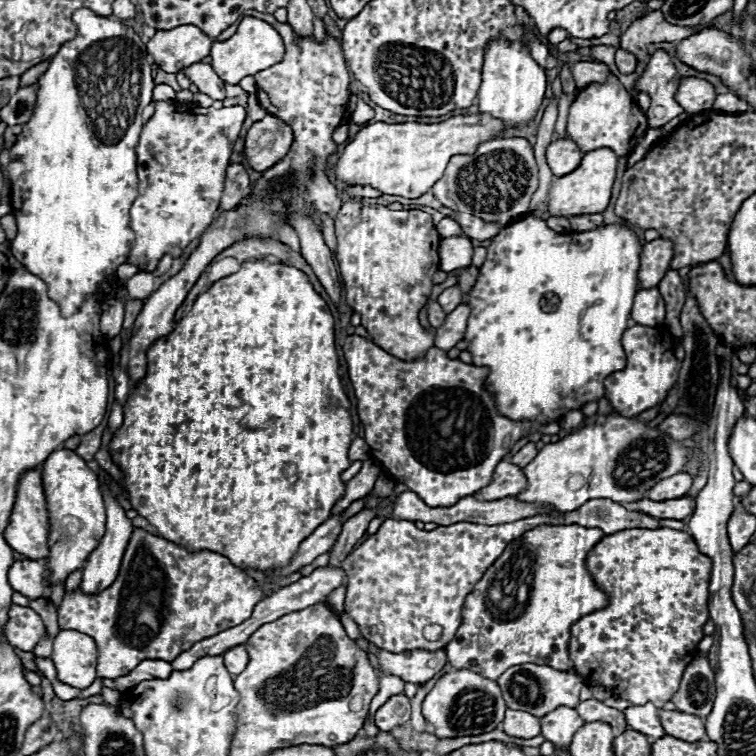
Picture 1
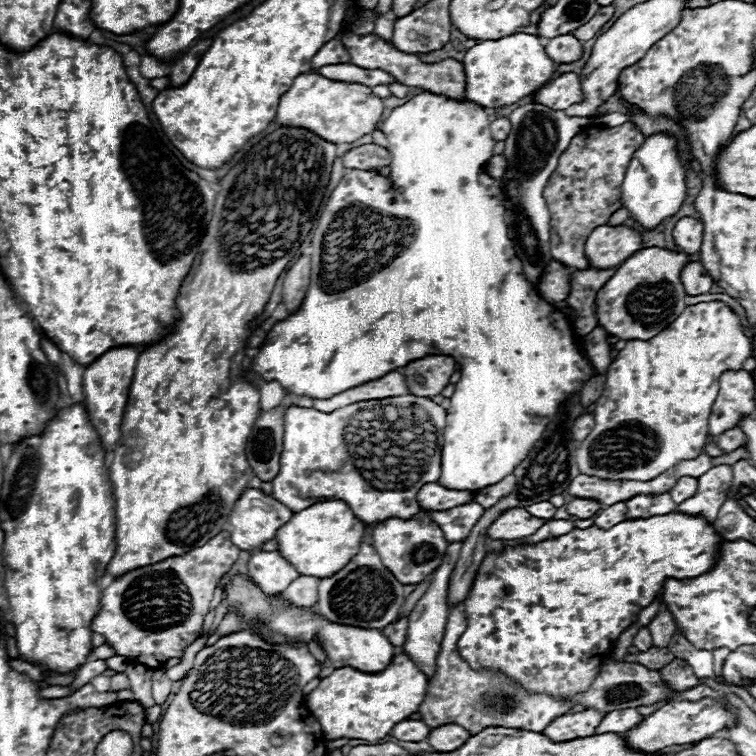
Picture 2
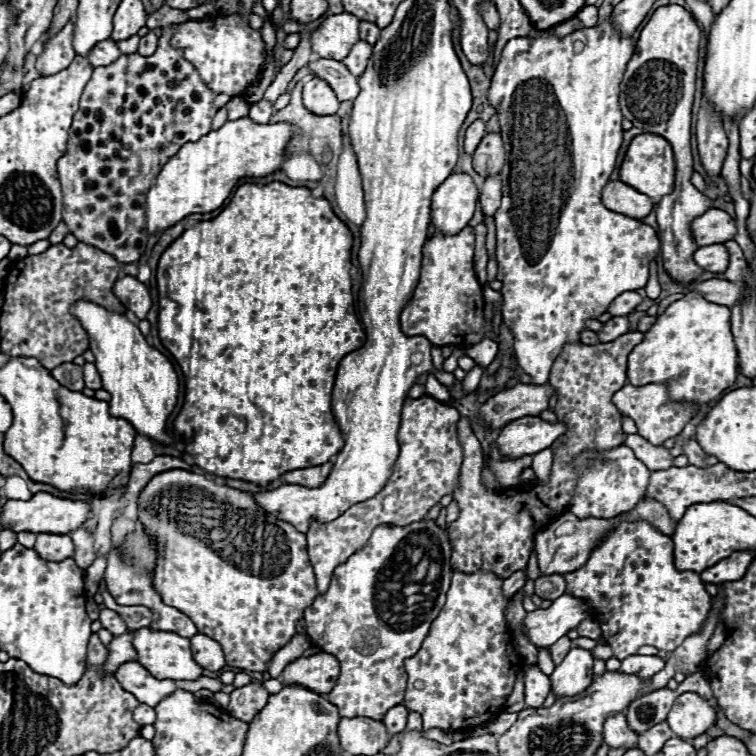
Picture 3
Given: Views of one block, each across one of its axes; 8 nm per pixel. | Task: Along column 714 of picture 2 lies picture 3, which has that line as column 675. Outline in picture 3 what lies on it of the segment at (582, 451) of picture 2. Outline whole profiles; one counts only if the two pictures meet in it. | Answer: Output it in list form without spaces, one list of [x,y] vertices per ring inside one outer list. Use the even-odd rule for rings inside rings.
[[[688,292],[672,302],[628,356],[630,384],[666,382],[674,400],[694,400],[700,406],[718,400],[736,382],[736,376],[738,356],[730,332],[730,308],[708,302],[700,292]]]

